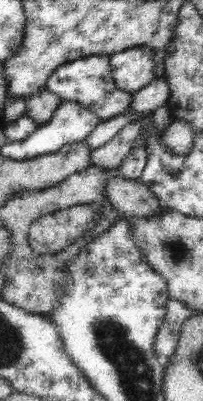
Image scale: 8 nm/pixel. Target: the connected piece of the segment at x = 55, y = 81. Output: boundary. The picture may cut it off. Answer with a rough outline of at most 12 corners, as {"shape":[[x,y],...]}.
{"shape":[[109,56],[69,61],[45,89],[101,121],[127,114]]}

